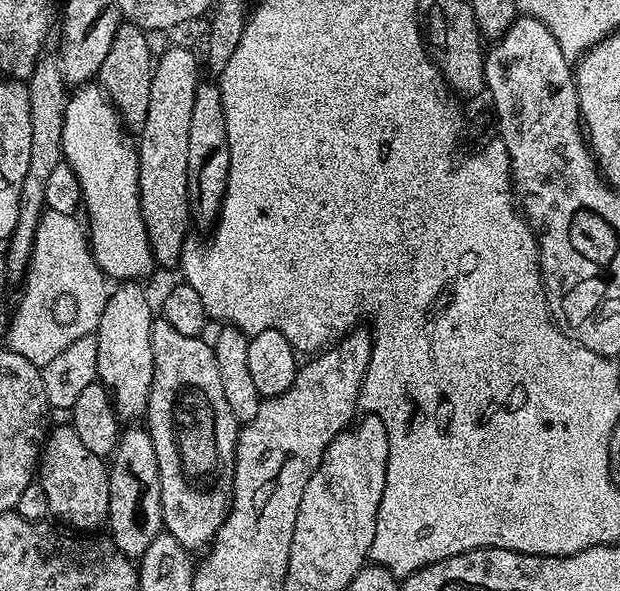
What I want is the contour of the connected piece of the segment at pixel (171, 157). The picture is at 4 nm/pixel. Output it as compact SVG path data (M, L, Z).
M169 47L162 55L160 52L156 56L147 121L139 129L141 143L139 139L136 149L143 225L147 229L153 262L158 268L176 268L180 264L181 250L191 231L187 197L187 136L191 130L198 82L195 52L185 47Z

